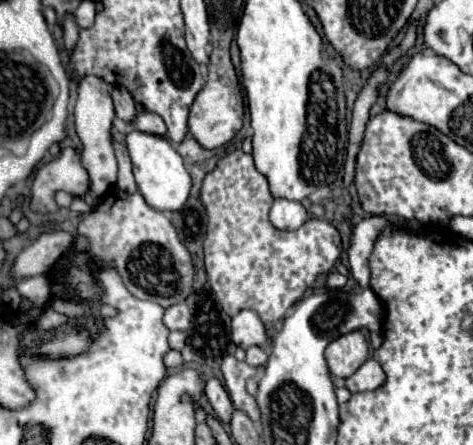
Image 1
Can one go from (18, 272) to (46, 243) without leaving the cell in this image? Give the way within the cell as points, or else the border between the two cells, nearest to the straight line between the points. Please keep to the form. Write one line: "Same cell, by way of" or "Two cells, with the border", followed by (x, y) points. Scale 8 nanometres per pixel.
Same cell, by way of (30, 256)

